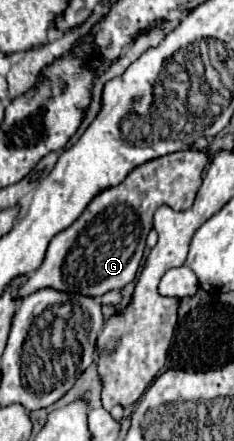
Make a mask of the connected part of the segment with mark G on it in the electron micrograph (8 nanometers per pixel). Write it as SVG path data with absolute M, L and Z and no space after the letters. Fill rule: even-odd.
M176 151L136 167L120 185L102 191L68 229L54 235L44 263L18 287L16 299L24 299L40 289L100 299L106 291L126 287L140 269L154 211L160 205L170 205L174 211L190 209L202 185L206 163L208 155L204 151Z

